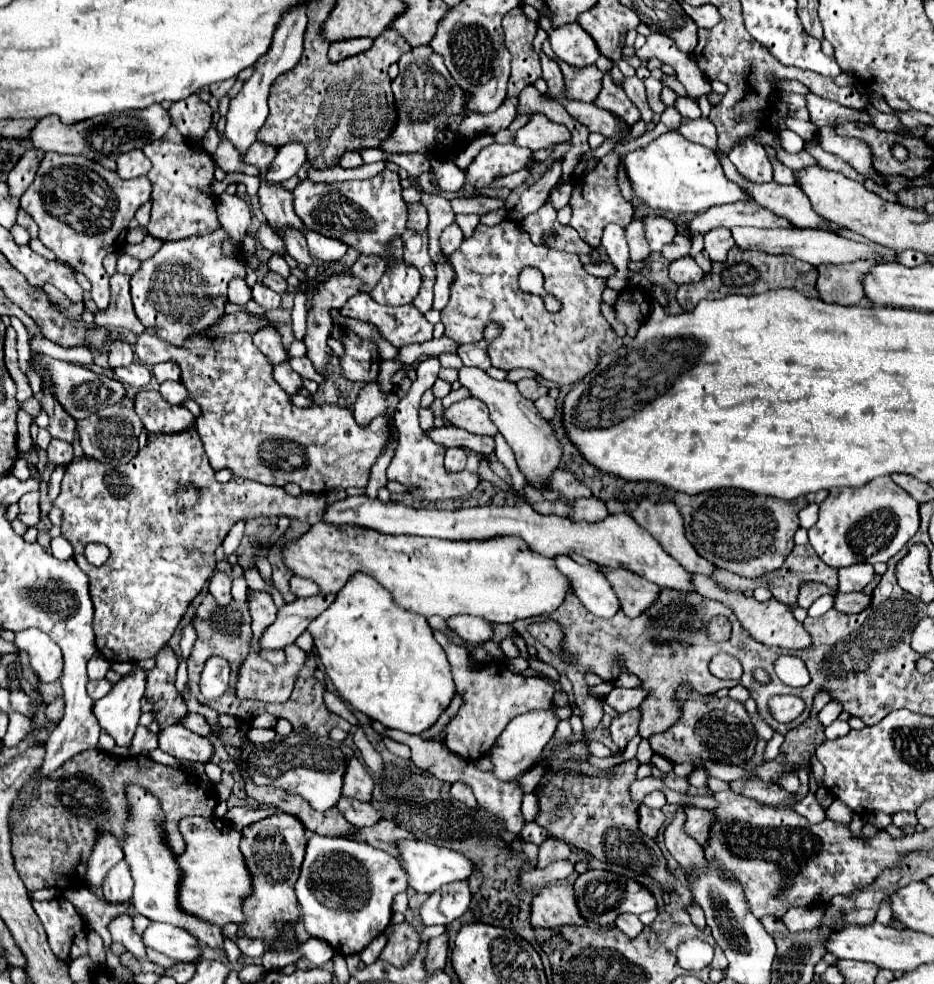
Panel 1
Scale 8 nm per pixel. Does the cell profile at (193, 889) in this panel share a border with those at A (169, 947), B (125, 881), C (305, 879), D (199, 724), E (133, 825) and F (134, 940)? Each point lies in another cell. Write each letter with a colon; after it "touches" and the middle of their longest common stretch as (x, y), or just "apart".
A: apart
B: apart
C: apart
D: apart
E: touches (181, 905)
F: apart

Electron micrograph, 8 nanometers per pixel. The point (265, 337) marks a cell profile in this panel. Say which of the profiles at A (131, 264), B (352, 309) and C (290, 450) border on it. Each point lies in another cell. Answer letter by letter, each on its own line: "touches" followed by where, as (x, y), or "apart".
A: apart
B: apart
C: touches (261, 351)

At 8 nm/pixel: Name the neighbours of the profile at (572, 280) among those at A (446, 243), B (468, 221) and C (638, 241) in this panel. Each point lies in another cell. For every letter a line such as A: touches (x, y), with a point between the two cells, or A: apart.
A: touches (456, 248)
B: touches (472, 232)
C: apart

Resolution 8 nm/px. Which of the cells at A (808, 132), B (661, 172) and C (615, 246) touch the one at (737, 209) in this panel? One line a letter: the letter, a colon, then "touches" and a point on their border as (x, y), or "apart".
A: apart
B: touches (721, 204)
C: apart

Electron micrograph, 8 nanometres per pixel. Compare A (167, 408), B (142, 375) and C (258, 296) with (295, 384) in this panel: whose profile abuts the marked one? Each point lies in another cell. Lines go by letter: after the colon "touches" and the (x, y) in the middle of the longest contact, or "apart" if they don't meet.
A: apart
B: apart
C: apart

